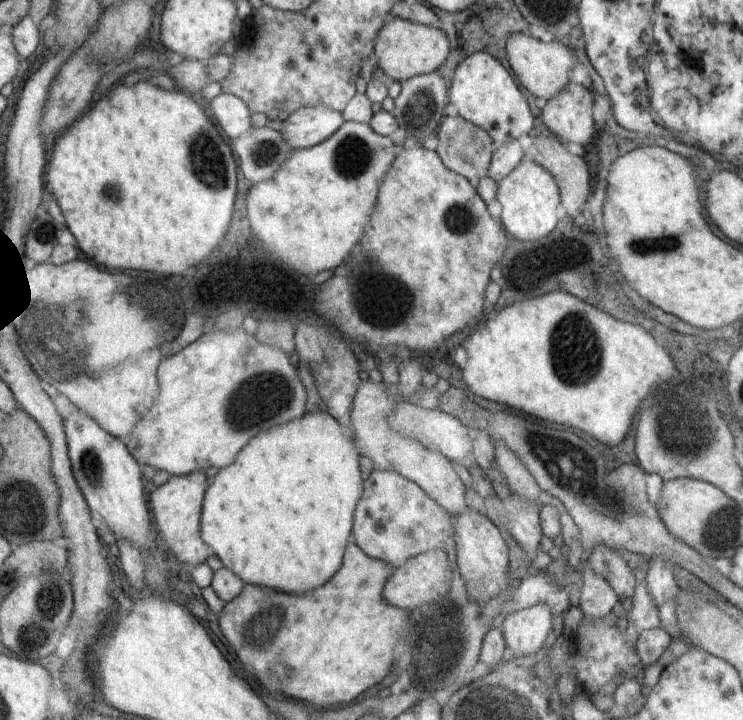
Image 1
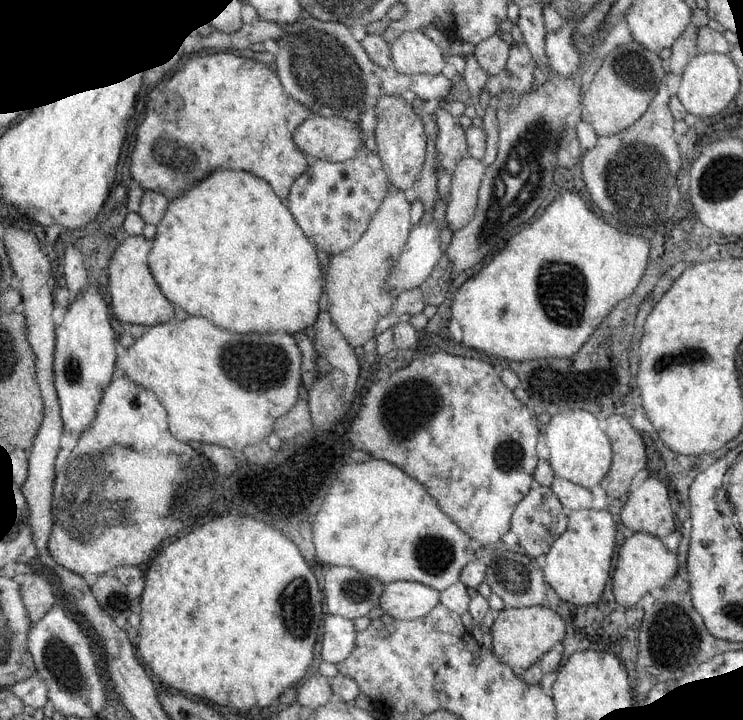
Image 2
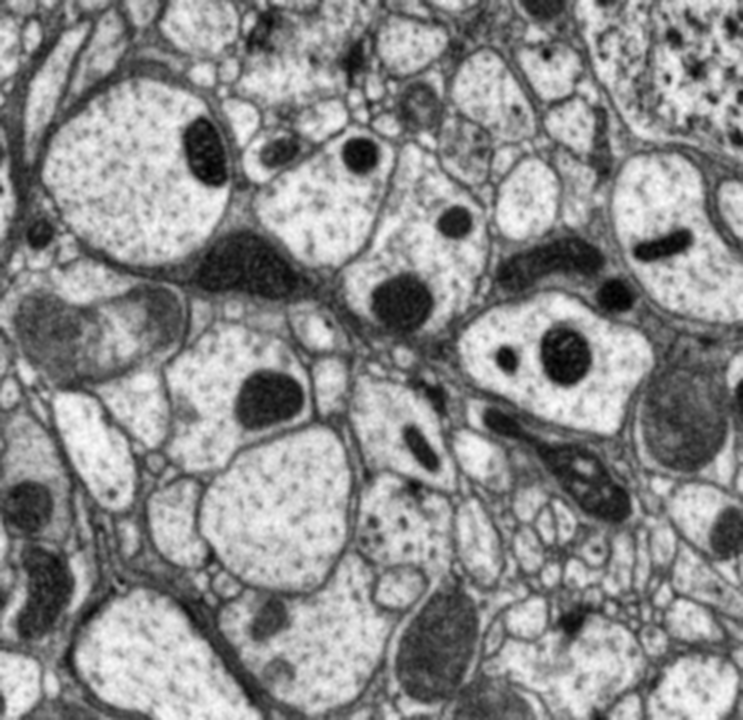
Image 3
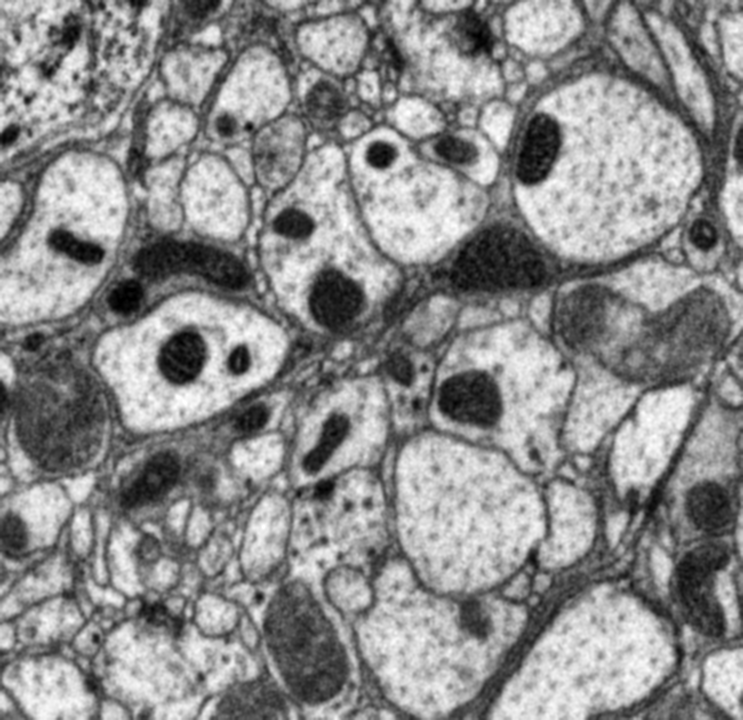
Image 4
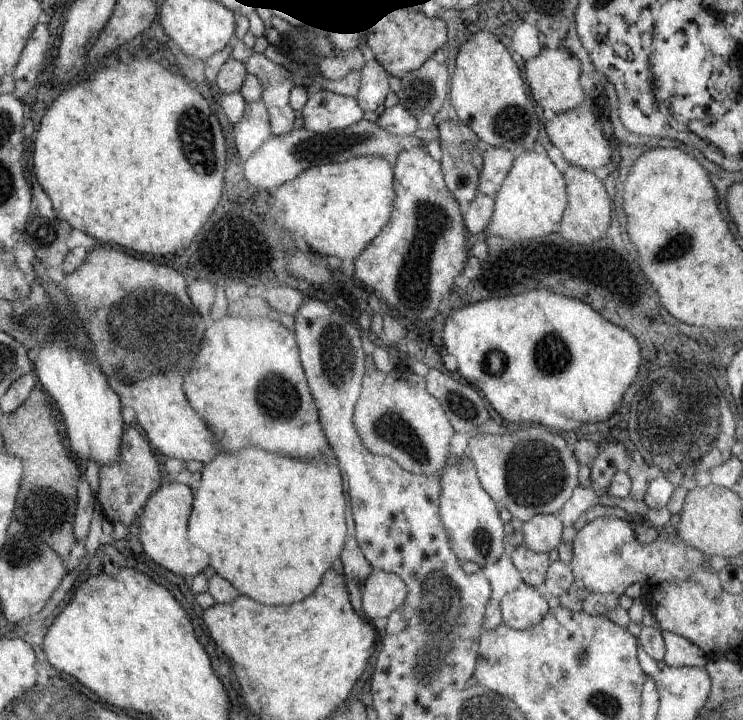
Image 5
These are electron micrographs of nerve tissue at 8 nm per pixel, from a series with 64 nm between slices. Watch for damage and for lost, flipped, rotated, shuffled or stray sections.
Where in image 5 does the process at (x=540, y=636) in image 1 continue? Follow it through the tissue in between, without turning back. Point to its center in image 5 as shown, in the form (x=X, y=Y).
(x=522, y=609)

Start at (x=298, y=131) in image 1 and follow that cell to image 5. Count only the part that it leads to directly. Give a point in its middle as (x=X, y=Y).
(x=325, y=111)

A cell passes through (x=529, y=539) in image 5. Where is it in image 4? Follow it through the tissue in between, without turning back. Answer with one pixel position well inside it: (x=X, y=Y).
(x=200, y=524)

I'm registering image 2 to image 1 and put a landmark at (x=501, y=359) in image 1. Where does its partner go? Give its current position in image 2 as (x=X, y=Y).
(x=493, y=312)

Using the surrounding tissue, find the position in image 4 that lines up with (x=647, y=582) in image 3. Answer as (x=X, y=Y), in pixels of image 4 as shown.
(x=95, y=582)

